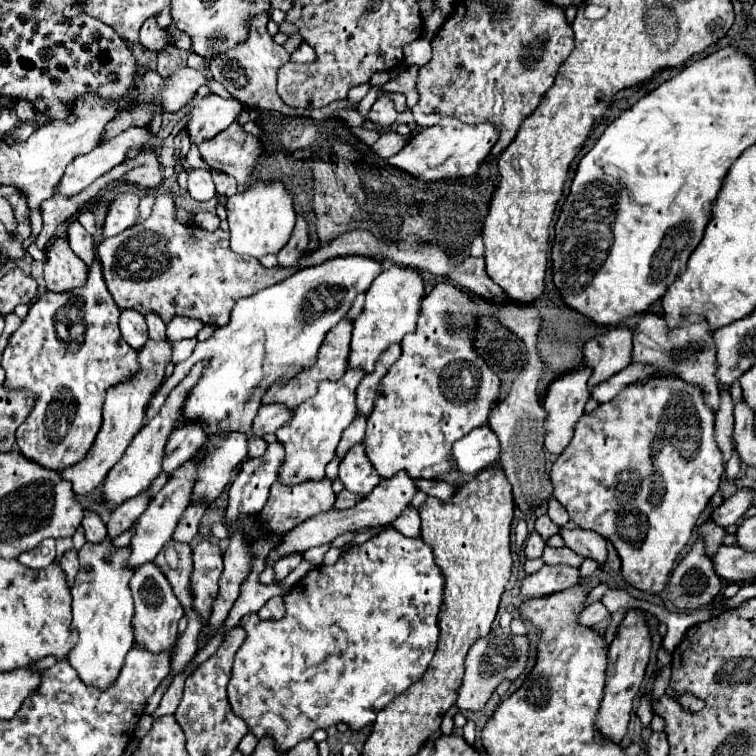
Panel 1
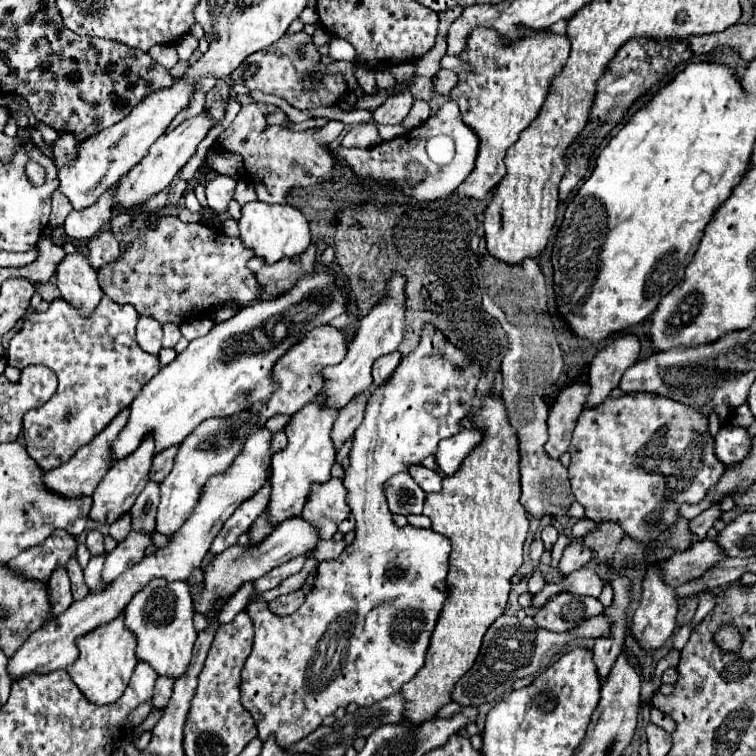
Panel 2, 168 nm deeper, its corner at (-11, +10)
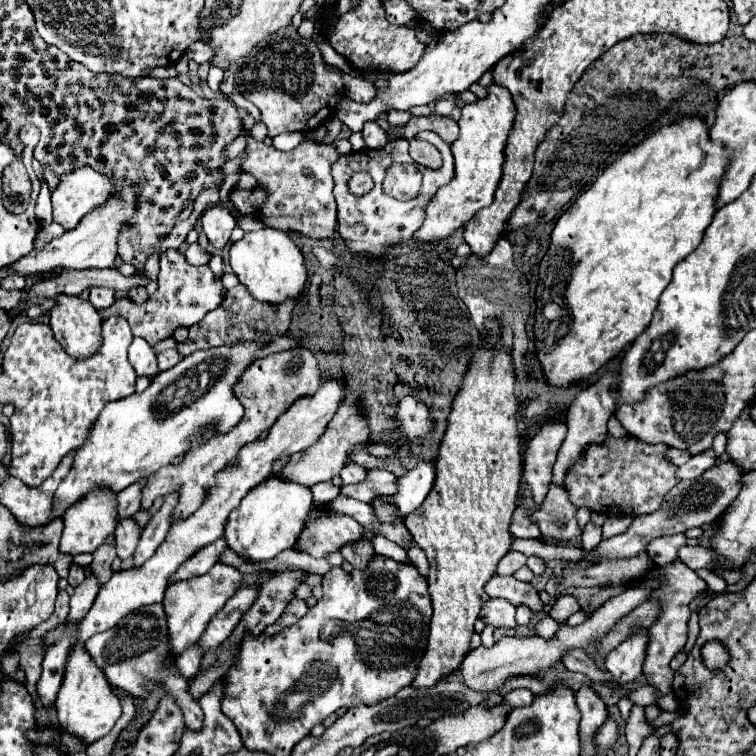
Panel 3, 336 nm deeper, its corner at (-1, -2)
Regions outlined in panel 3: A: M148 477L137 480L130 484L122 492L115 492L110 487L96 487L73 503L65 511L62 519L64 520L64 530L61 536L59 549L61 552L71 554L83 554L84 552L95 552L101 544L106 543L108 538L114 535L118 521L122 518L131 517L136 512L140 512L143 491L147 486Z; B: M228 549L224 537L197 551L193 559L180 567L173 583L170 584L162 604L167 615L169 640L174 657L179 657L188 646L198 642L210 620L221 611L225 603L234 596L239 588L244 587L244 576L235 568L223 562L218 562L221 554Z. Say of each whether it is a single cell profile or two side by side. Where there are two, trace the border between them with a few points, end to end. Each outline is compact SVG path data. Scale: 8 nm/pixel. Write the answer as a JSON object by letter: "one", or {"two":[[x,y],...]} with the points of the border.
{"A":{"two":[[118,492],[116,500],[119,519]]},"B":{"two":[[217,563],[200,575],[174,580]]}}

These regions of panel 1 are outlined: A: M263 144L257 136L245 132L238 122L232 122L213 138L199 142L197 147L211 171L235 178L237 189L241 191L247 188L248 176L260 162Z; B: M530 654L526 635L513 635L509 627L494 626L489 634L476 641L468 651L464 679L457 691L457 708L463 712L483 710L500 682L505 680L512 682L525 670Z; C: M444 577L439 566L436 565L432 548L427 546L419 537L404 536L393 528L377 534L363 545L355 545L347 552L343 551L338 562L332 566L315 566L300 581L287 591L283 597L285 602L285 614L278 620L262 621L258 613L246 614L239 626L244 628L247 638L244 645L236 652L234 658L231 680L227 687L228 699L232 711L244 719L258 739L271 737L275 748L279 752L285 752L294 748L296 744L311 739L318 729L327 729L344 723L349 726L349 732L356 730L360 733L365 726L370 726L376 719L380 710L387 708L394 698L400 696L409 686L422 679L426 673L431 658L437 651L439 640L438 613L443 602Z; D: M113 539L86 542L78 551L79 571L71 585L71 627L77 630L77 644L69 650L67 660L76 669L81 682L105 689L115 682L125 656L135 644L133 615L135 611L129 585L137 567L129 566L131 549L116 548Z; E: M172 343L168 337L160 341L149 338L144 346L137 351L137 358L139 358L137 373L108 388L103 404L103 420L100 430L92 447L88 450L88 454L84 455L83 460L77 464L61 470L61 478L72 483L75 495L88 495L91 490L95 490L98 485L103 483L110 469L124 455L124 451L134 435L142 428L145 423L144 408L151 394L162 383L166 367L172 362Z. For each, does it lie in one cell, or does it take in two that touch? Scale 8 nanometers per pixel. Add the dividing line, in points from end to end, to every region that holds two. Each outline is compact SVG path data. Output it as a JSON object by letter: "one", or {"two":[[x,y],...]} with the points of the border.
{"A":"one","B":"one","C":"one","D":"one","E":"one"}

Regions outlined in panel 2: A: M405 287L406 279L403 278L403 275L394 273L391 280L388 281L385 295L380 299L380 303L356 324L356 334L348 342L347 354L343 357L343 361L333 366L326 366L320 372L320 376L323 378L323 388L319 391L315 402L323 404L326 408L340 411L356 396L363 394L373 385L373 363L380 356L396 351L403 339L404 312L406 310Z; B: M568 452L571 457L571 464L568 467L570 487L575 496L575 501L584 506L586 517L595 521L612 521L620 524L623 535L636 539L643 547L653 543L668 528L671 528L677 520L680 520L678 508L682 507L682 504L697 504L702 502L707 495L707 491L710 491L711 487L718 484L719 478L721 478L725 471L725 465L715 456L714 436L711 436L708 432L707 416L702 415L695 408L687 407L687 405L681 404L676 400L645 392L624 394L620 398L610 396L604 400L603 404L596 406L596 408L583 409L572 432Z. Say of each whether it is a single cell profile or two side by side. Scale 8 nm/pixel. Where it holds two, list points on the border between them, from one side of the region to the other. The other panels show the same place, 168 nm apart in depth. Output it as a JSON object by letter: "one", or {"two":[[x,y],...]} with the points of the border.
{"A":"one","B":"one"}

